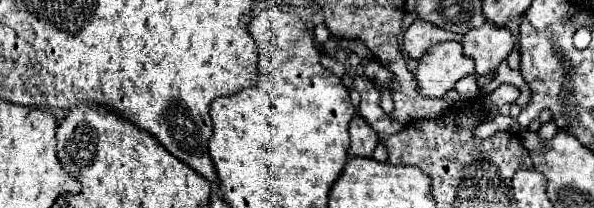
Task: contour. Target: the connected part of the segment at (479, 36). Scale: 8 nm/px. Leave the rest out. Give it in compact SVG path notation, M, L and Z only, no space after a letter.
M485 22L481 28L467 32L461 40L463 52L475 60L475 74L487 74L497 70L499 62L507 58L513 44L513 34L507 26L495 26Z

